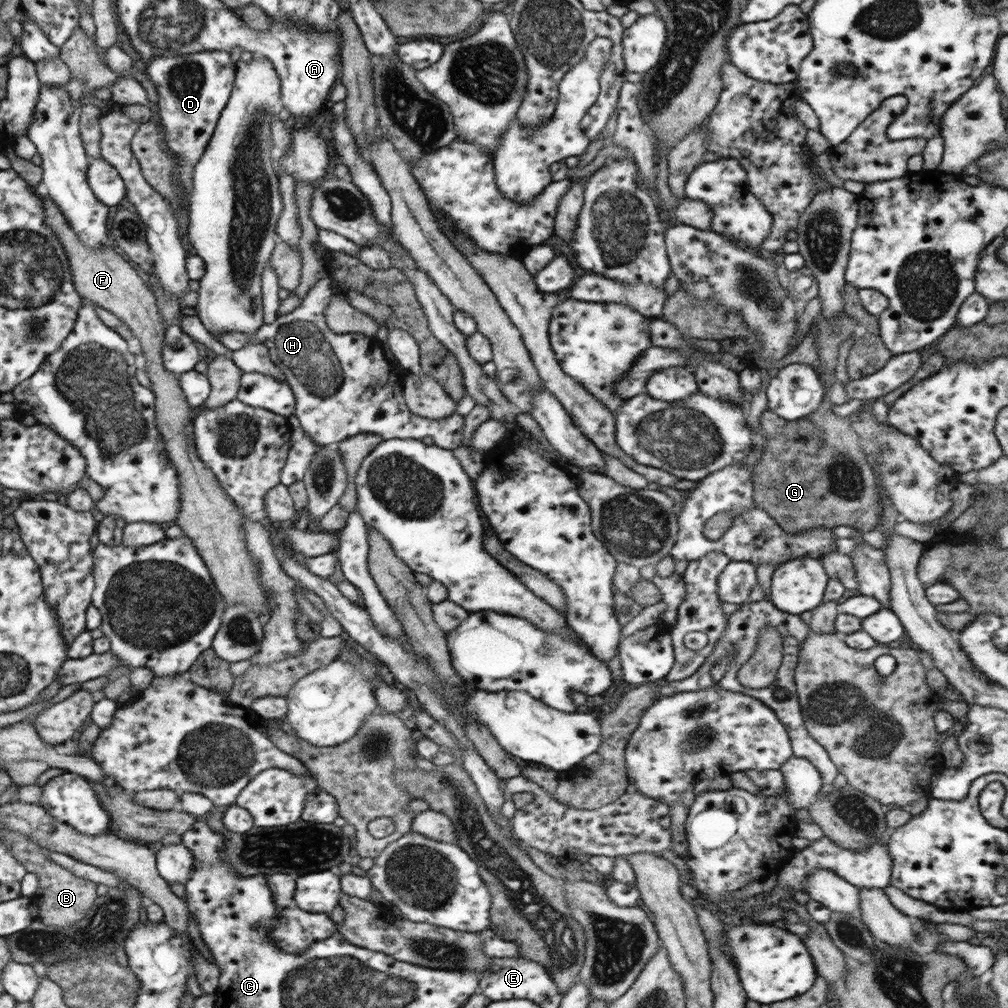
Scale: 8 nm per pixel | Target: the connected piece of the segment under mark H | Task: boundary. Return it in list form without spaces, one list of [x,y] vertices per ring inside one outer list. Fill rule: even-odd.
[[[325,276],[322,280],[315,279],[311,281],[301,304],[292,313],[281,315],[272,324],[261,327],[260,331],[255,334],[255,338],[232,331],[223,332],[217,336],[217,340],[233,353],[241,349],[250,339],[258,339],[268,347],[272,362],[284,373],[285,380],[293,390],[295,415],[305,435],[316,444],[325,447],[360,433],[374,433],[383,436],[383,440],[414,439],[421,441],[422,438],[430,436],[435,446],[440,446],[445,450],[454,451],[461,446],[464,438],[464,417],[454,412],[449,417],[432,420],[410,412],[403,397],[403,385],[398,380],[392,368],[393,364],[385,356],[382,343],[377,338],[362,333],[332,332],[326,323],[324,309],[330,305],[330,300],[335,295],[334,292],[336,290],[334,290],[330,276]]]

